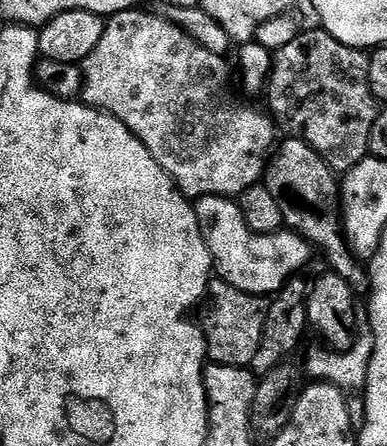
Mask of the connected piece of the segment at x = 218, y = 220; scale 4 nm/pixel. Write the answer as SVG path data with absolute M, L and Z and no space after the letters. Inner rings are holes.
M201 196L194 201L193 207L218 279L224 280L237 290L245 290L254 296L270 297L272 294L280 292L284 284L292 277L302 273L299 271L311 260L313 249L297 232L280 230L273 234L257 234L253 230L249 230L249 226L245 226L245 218L241 214L239 205L234 199L226 196Z

